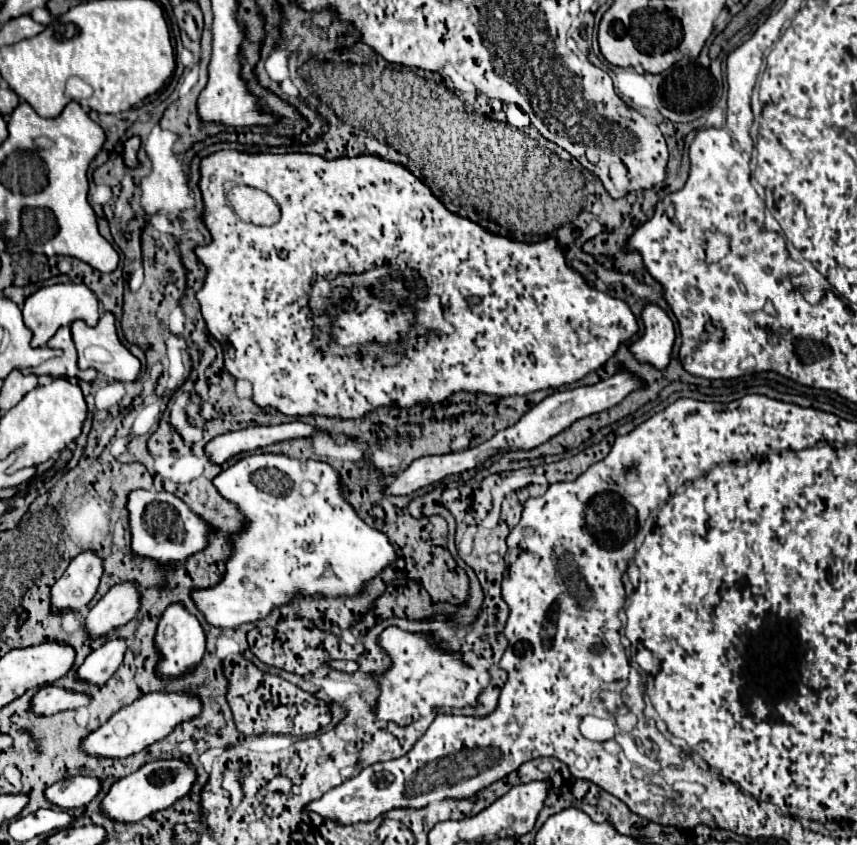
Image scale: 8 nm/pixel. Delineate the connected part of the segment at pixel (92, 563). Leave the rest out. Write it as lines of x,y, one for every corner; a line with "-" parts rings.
94,550
78,554
62,578
52,586
52,606
54,612
60,610
80,610
86,606
100,584
104,572
104,562

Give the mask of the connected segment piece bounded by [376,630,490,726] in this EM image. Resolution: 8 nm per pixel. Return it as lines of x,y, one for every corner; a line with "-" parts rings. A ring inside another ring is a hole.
400,630
400,646
396,640
388,640
388,644
382,644
382,648
388,650
392,668
382,680
382,694
376,710
380,720
406,726
430,714
432,708
464,708
474,704
482,688
490,684
490,674
464,666
458,654
444,654
442,650
434,648
428,634
410,634

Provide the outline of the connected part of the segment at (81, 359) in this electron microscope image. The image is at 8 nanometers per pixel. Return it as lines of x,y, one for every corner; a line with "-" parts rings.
102,312
98,326
90,328
86,322
76,320
72,326
72,338
78,350
78,366
82,370
86,368
94,368
100,374
114,378
118,382
134,382
140,374
140,360
120,342
118,334
116,334
116,326
114,326
114,316
110,312

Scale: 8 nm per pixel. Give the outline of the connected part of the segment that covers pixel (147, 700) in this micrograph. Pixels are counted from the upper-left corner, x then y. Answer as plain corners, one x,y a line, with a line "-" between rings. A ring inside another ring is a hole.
148,692
134,700
130,706
118,710
102,728
94,730
82,740
82,750
90,756
102,758
126,758
150,744
166,738
178,724
198,718
202,712
202,702
198,694
192,692

